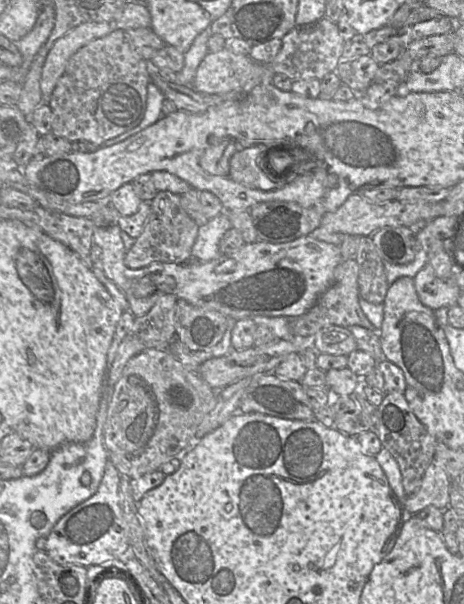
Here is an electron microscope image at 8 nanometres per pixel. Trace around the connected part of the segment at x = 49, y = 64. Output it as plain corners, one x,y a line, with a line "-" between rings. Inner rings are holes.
83,21
57,39
49,50
41,74
40,88
43,103
49,102
69,59
89,42
107,36
114,30
113,23

